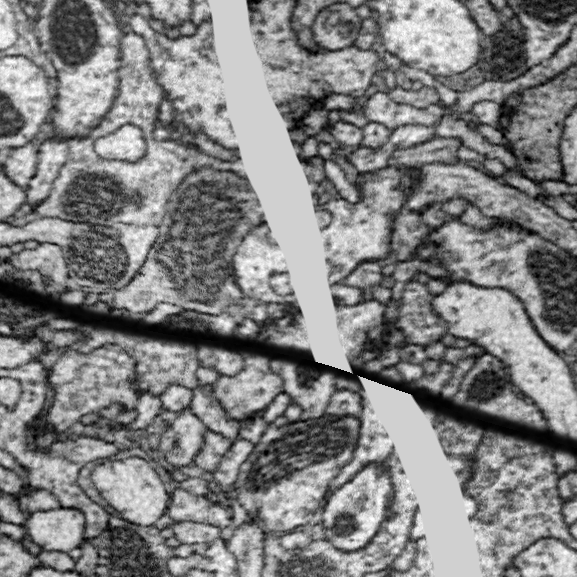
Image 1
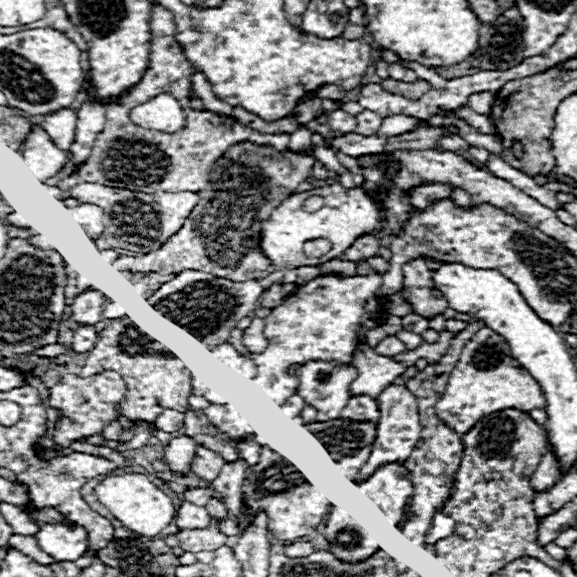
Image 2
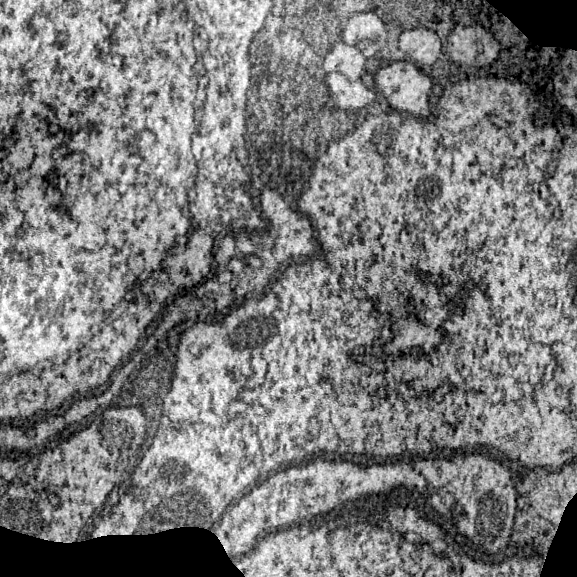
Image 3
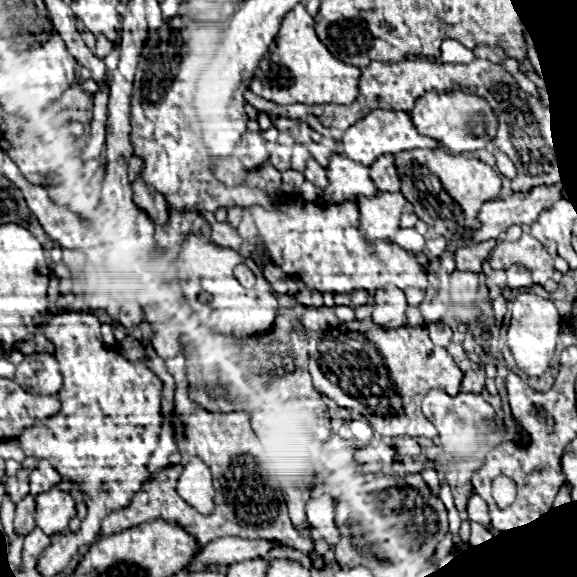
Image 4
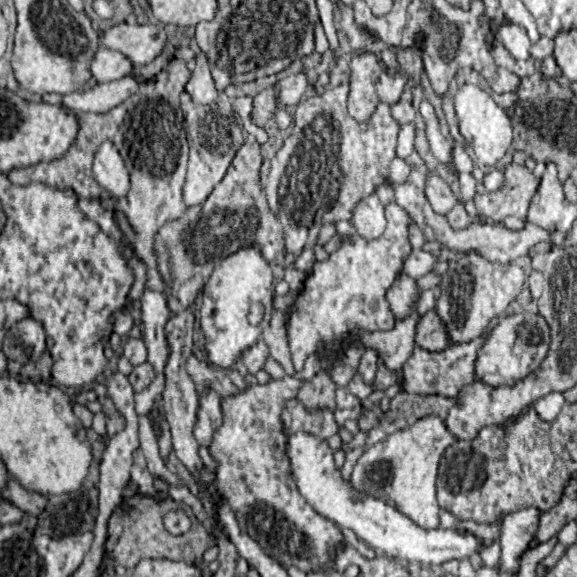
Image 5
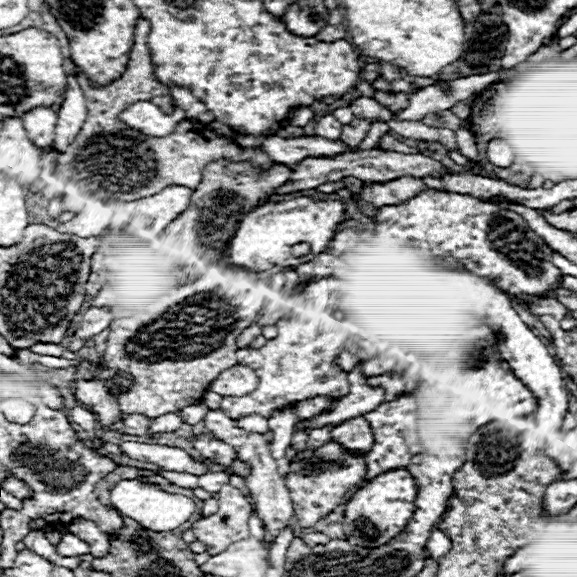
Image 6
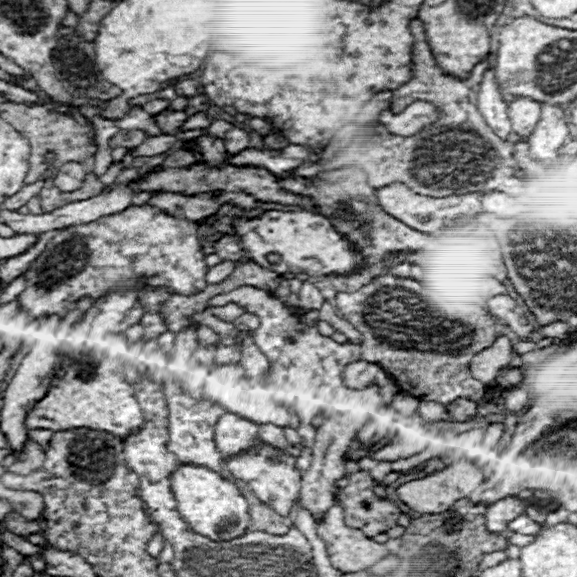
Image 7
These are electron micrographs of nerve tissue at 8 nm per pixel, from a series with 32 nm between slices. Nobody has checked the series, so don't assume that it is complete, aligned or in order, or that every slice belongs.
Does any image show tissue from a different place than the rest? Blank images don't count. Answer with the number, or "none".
3

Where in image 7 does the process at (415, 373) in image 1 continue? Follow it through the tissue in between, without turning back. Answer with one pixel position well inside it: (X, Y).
(202, 355)

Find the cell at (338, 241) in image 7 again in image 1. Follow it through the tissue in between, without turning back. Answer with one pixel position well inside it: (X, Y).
(355, 233)

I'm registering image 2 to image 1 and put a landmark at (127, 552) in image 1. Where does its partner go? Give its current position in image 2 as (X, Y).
(134, 561)

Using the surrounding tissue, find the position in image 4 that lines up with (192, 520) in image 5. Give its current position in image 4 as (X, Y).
(88, 126)

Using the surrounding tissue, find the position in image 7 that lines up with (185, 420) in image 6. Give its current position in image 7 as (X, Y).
(416, 412)

